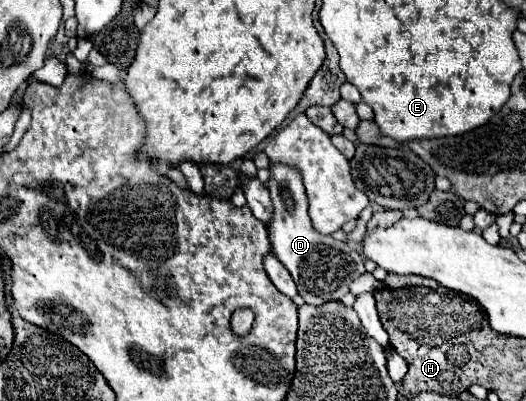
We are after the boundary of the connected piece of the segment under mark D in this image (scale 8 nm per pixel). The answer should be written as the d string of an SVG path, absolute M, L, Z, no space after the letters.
M271 167L271 181L269 181L271 201L273 201L273 215L267 223L269 239L273 245L275 257L287 267L291 273L299 295L309 305L323 305L325 301L339 301L347 291L349 283L365 273L363 257L355 251L349 243L341 243L331 235L319 233L311 217L307 213L307 195L299 173L291 167Z

